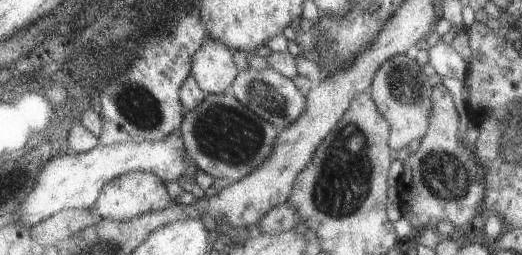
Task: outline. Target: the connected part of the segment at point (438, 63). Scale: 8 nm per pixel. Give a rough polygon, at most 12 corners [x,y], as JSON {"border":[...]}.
{"border":[[452,45],[429,48],[428,64],[441,77],[467,79],[469,65]]}

